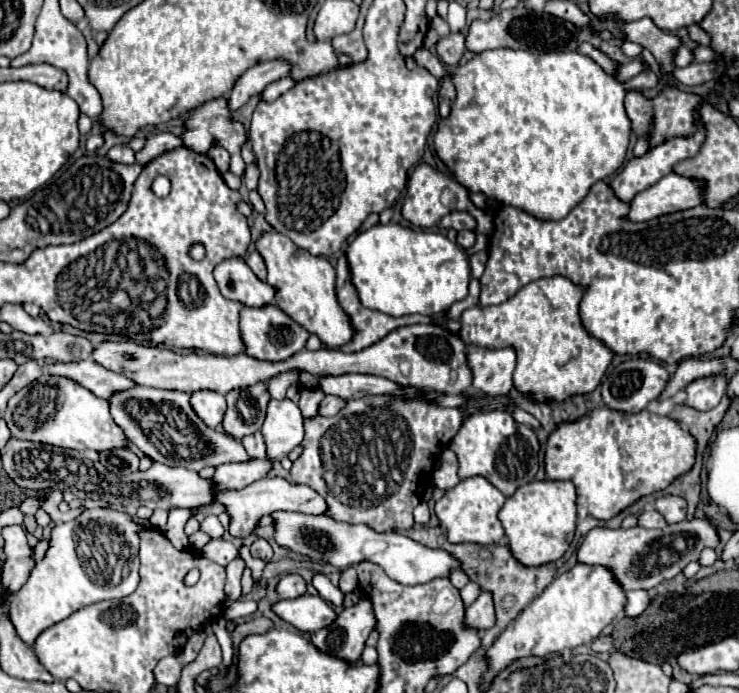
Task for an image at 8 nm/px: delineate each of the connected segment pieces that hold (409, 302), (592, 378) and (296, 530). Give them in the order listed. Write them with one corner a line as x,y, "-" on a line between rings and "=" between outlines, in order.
389,222
375,224
365,232
359,232
353,242
345,248
345,258
351,270
351,282
357,290
359,302
373,310
383,310
385,314
439,314
447,310
453,302
467,296
467,286
471,280
471,268
463,250
453,244
446,235
429,229
411,230
407,226
=
565,276
529,282
503,304
467,308
461,316
459,338
477,346
513,346
517,350
513,384
535,400
555,398
561,402
573,394
587,394
599,386
613,352
585,330
579,318
583,294
585,288
=
283,512
271,514
275,518
275,540
281,546
291,548
311,560
329,562
341,570
349,568
351,564
359,564
363,560
371,560
379,564
391,580
399,584
415,586
427,584
435,578
449,578
453,570
463,570
463,564
445,550
427,548
403,534
397,532
375,532
369,526
347,526
343,522
331,522
327,516
307,516
299,512

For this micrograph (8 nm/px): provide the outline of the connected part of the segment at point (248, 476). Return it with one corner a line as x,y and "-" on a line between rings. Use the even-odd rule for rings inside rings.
251,458
247,462
227,462
217,468
213,478
215,482
219,482
219,486
235,486
235,490
239,490
239,486
247,486
259,478
265,478
271,466
273,462
269,458
265,460

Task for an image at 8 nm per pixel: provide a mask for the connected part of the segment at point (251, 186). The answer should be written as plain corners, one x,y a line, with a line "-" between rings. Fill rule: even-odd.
249,164
249,166
247,166
243,180
245,180
245,184
247,184
247,190
255,190
255,188
257,188
257,182
259,182
259,170
257,170
255,164

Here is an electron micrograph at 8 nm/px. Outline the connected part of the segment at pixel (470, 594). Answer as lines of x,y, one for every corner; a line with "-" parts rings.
469,582
463,590
461,590
461,598
465,602
465,606
471,606
471,602
475,602
475,598
481,594
481,586
477,582

